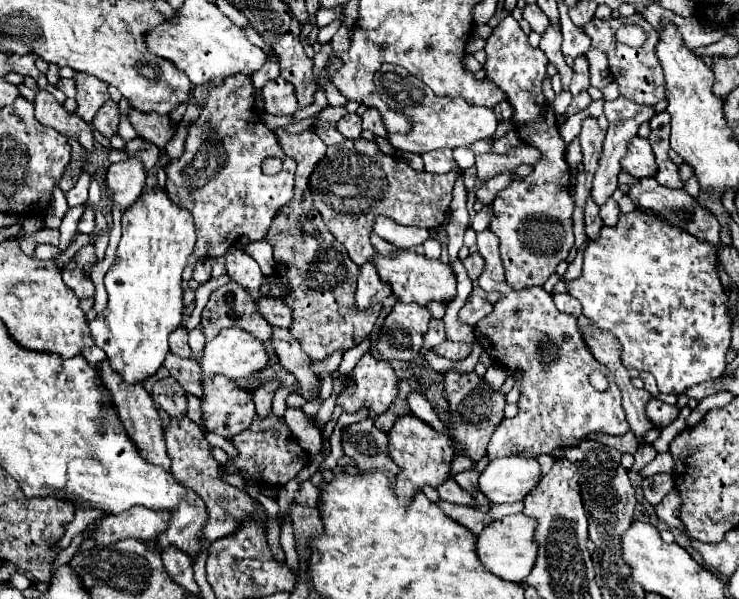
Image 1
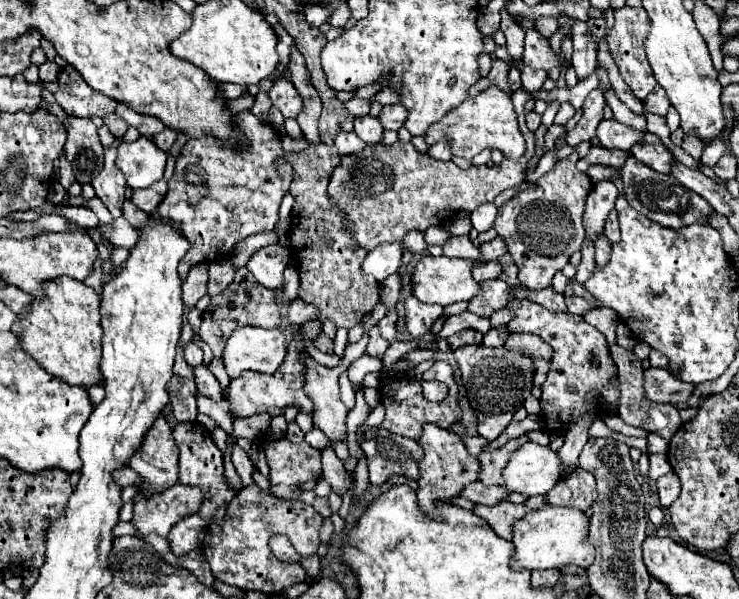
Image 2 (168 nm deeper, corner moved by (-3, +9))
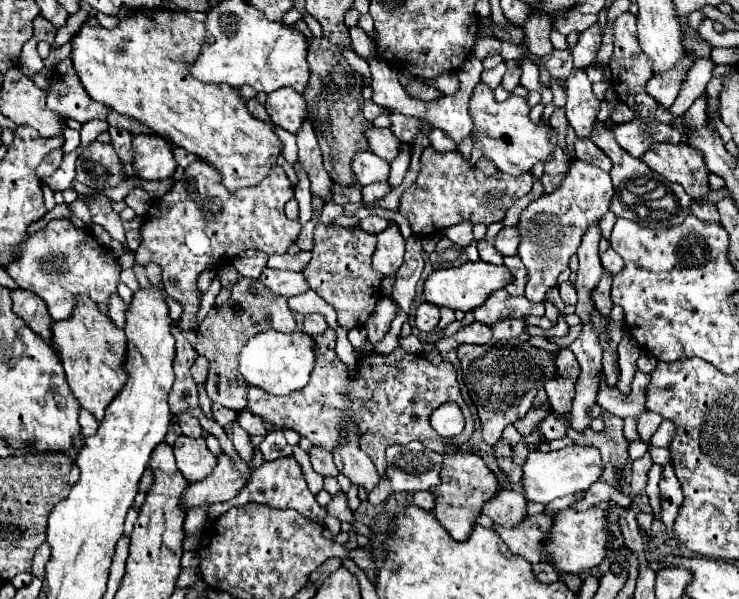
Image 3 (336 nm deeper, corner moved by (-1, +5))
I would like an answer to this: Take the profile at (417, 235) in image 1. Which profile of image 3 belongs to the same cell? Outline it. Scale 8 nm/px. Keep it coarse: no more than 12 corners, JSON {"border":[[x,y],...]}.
{"border":[[472,222],[446,230],[452,242],[466,248],[474,242]]}

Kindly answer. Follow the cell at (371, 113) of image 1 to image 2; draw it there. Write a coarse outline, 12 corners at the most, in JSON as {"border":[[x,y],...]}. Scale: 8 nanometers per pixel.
{"border":[[402,104],[384,106],[378,120],[398,130],[406,120]]}

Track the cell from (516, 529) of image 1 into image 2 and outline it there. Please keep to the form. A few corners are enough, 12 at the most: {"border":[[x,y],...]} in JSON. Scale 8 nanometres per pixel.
{"border":[[544,506],[514,522],[512,570],[588,566],[586,514]]}

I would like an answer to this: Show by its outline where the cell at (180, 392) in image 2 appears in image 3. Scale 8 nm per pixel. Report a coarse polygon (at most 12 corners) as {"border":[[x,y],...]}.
{"border":[[178,414],[178,424],[188,438],[202,438],[200,422]]}

